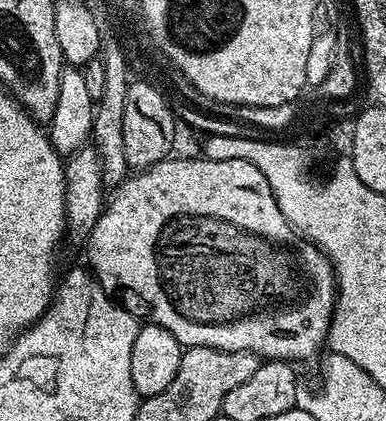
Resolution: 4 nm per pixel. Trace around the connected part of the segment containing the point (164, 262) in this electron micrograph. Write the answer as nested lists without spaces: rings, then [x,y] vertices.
[[[171,156],[146,170],[131,173],[122,185],[113,191],[114,199],[103,205],[93,232],[84,243],[89,265],[102,266],[96,277],[108,292],[118,290],[121,306],[139,320],[164,328],[176,336],[183,348],[207,346],[213,350],[249,350],[251,354],[266,360],[295,360],[294,358],[319,357],[318,349],[327,345],[326,334],[330,330],[330,318],[334,315],[334,300],[338,296],[338,283],[334,276],[334,265],[326,253],[312,242],[307,242],[297,230],[293,230],[276,200],[270,194],[264,172],[248,160],[212,160],[205,156],[177,158]]]

